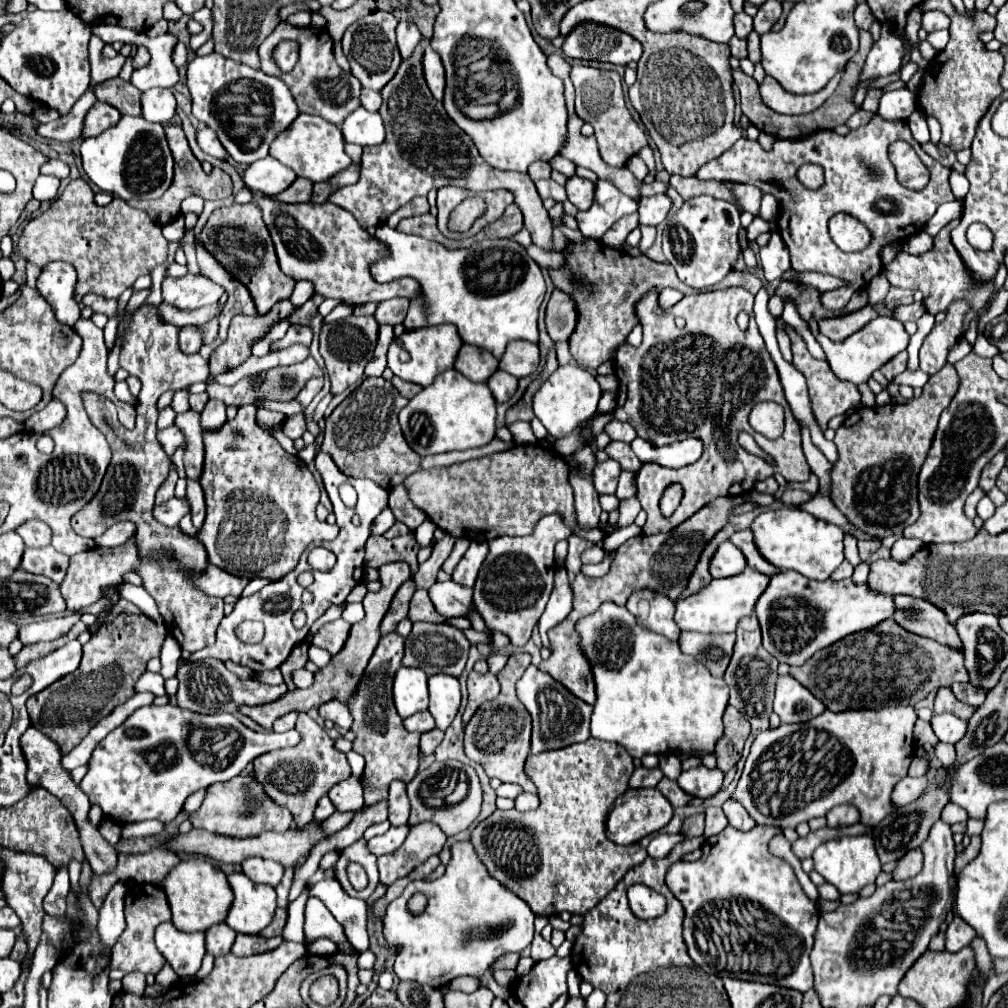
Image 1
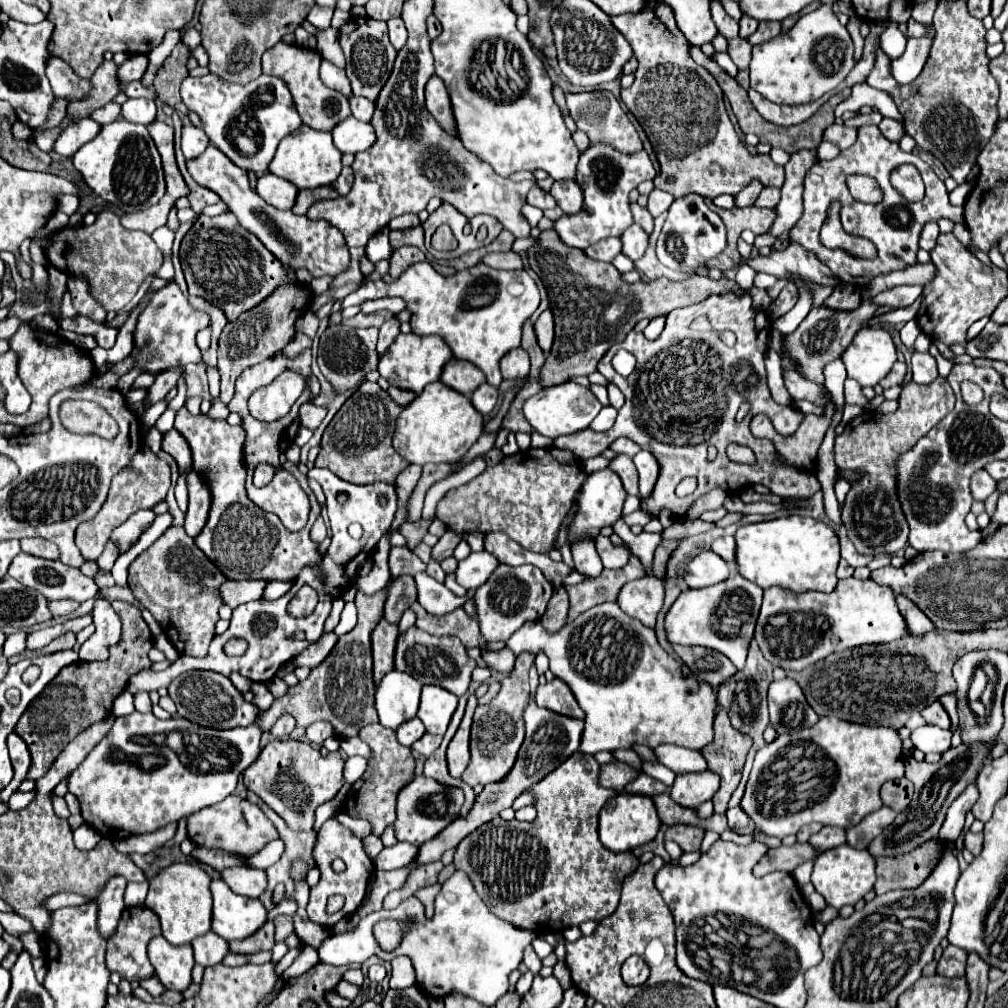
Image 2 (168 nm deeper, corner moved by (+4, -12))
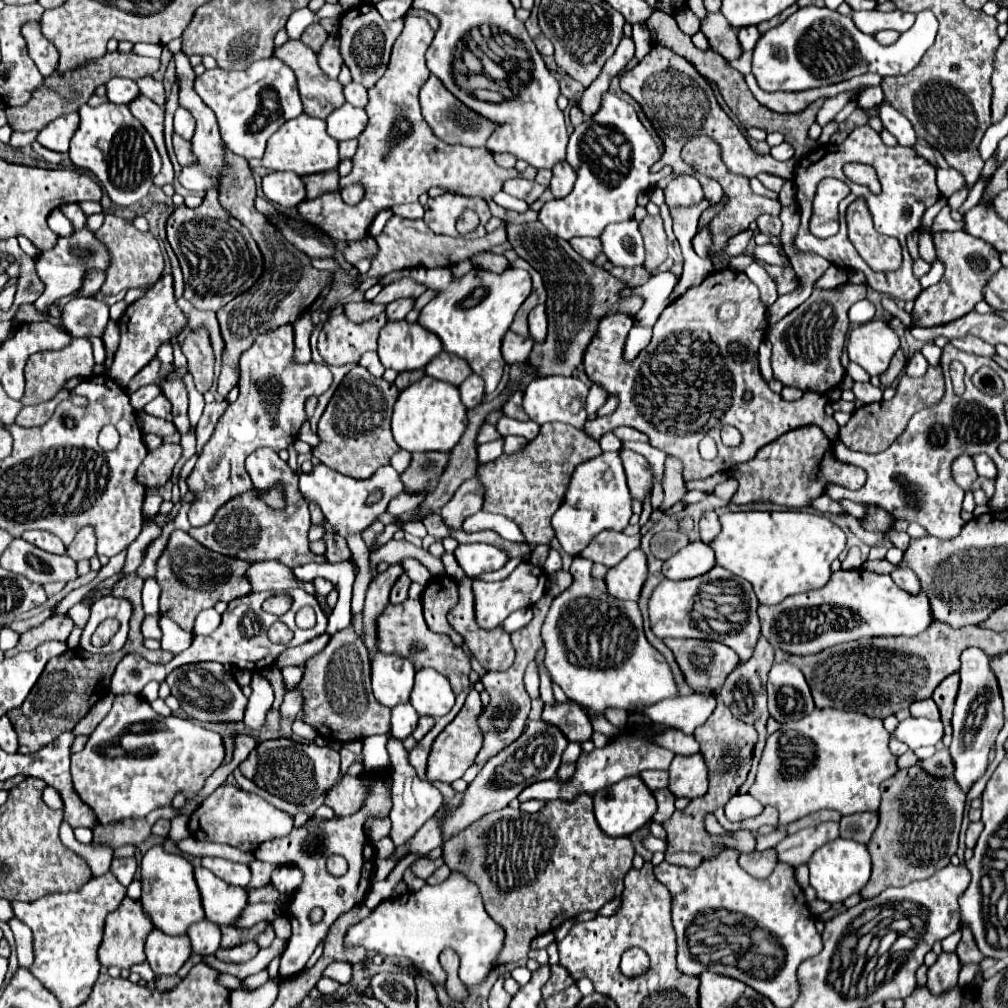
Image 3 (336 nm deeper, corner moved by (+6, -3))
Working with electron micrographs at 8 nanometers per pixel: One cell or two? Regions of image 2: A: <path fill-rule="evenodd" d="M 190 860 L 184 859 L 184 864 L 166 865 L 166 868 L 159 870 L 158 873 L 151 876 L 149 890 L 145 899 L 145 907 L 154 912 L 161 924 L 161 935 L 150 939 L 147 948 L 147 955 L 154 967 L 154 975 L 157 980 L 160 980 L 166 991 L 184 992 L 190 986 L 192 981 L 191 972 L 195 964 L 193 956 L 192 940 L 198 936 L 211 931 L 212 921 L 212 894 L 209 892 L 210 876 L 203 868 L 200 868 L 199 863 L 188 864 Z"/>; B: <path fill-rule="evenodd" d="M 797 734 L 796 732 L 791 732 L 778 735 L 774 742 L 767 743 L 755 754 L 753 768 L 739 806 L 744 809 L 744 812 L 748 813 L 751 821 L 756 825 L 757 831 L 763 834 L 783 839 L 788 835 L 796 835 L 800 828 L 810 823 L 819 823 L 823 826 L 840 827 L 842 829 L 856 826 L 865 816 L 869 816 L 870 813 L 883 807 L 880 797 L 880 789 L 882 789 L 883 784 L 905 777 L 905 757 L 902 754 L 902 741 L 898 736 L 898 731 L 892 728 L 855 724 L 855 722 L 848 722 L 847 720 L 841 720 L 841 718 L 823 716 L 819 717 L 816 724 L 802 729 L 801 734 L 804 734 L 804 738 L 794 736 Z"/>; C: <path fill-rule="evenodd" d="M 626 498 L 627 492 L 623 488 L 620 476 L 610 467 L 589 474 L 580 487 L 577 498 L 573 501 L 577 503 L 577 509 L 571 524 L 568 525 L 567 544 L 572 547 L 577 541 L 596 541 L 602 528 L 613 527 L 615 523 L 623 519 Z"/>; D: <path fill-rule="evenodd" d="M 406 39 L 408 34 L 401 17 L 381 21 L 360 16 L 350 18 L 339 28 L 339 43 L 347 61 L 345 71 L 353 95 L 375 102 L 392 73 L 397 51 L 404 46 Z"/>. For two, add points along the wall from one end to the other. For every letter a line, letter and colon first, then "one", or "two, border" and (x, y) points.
A: two, border (161, 935), (174, 945), (190, 944)
B: one
C: one
D: two, border (386, 21), (389, 42), (396, 51)

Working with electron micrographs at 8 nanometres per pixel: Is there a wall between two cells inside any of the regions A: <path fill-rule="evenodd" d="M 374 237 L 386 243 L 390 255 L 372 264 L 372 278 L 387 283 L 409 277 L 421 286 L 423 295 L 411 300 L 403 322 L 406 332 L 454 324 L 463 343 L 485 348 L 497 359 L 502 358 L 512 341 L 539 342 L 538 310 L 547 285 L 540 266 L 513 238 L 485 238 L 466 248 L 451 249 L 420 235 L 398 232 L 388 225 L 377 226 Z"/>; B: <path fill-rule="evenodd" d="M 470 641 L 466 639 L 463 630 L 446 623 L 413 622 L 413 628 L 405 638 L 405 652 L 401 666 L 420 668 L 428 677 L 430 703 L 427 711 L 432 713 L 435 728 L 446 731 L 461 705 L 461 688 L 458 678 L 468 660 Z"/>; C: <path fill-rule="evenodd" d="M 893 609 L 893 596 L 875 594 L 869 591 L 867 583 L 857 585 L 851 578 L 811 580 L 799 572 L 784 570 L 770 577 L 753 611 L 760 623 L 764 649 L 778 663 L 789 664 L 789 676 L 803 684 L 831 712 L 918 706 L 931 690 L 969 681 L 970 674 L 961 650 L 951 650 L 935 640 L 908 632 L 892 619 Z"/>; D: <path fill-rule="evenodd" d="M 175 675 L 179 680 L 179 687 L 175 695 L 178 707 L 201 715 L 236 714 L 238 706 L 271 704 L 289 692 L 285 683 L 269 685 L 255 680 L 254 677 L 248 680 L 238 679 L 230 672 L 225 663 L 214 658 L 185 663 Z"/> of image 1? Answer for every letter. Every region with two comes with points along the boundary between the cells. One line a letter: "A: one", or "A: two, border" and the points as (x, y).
A: one
B: two, border (429, 677), (433, 673), (442, 672), (457, 678)
C: two, border (891, 619), (883, 619), (872, 627), (848, 633), (817, 650), (803, 663), (791, 666)
D: one

